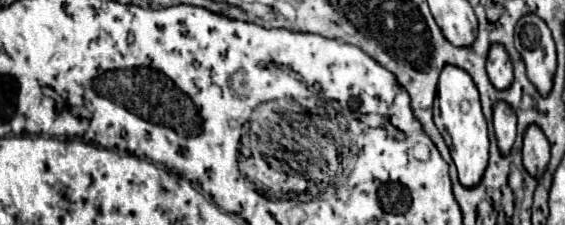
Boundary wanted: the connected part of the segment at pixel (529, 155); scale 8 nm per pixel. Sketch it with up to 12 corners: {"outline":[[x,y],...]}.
{"outline":[[533,124],[523,138],[523,166],[541,180],[549,140]]}

